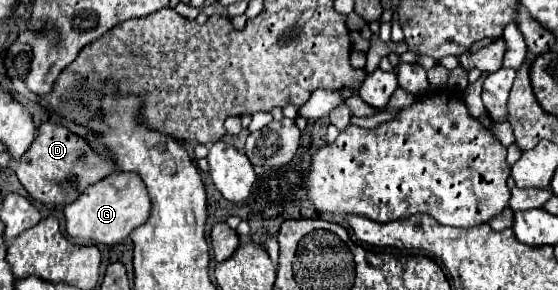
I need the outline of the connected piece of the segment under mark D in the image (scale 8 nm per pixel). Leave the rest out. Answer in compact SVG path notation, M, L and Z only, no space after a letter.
M42 122L38 128L38 136L34 138L30 150L20 158L16 176L26 192L44 204L64 206L74 202L90 184L100 182L102 178L116 172L112 162L98 158L94 150L86 144L84 138L78 138L68 128L56 122Z

